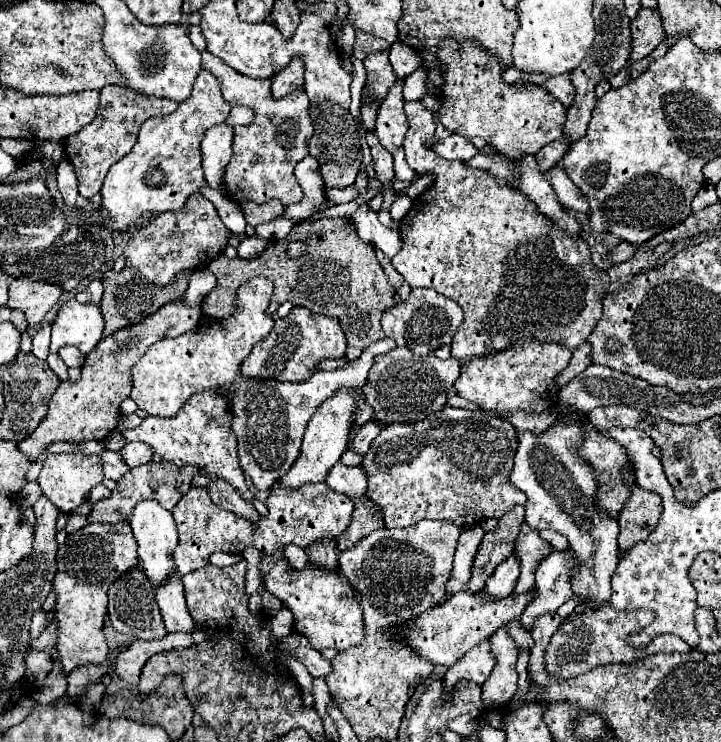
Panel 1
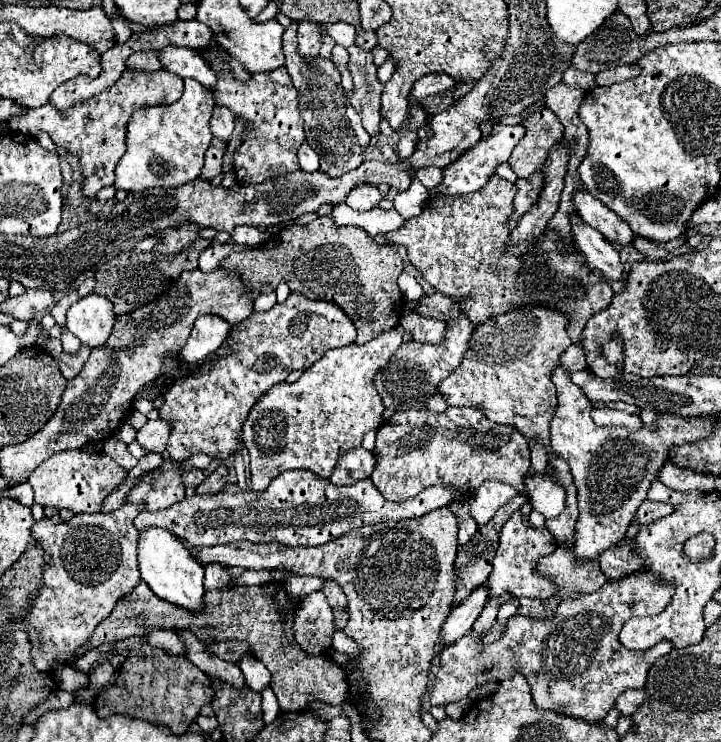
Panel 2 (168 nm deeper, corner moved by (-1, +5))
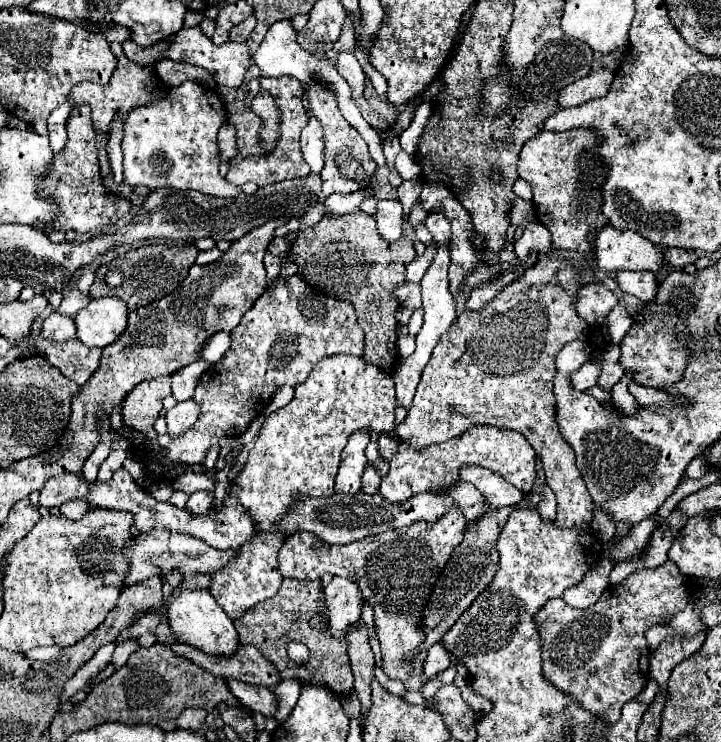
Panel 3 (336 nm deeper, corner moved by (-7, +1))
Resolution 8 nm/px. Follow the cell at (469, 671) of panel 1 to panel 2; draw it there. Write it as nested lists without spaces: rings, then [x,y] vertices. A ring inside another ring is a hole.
[[[637,572],[635,576],[625,576],[621,580],[607,582],[601,590],[597,590],[593,594],[579,596],[575,600],[561,600],[559,608],[549,618],[535,620],[535,618],[527,618],[527,616],[511,616],[507,620],[507,626],[501,632],[501,636],[487,646],[483,644],[487,634],[477,636],[475,630],[469,630],[461,640],[457,640],[457,644],[451,644],[449,648],[441,650],[441,654],[439,654],[441,670],[437,672],[437,678],[435,678],[435,688],[431,692],[431,704],[433,706],[451,704],[453,700],[465,698],[473,688],[477,688],[481,684],[501,682],[501,680],[507,680],[509,676],[513,676],[515,672],[519,672],[527,678],[527,682],[531,686],[531,696],[533,696],[533,702],[537,708],[555,710],[565,716],[577,716],[581,720],[589,720],[589,724],[601,722],[609,710],[615,706],[617,696],[629,688],[643,688],[649,666],[659,656],[673,650],[673,644],[669,644],[669,640],[663,640],[661,644],[655,644],[653,648],[649,648],[645,652],[631,652],[617,642],[617,634],[621,632],[621,626],[629,618],[639,616],[639,614],[659,614],[663,610],[663,606],[669,604],[671,596],[673,596],[673,584],[669,584],[669,582],[663,584],[661,580],[657,580],[651,574]]]

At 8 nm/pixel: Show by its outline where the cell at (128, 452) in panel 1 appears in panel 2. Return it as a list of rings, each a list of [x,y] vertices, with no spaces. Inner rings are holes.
[[[149,420],[141,430],[137,430],[137,442],[147,452],[165,452],[169,438],[169,426],[165,420]]]

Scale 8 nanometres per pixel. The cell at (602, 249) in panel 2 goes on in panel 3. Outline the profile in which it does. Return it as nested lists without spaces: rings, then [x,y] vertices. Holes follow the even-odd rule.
[[[617,272],[617,284],[625,294],[633,294],[641,302],[651,302],[659,286],[657,276],[651,272]]]

